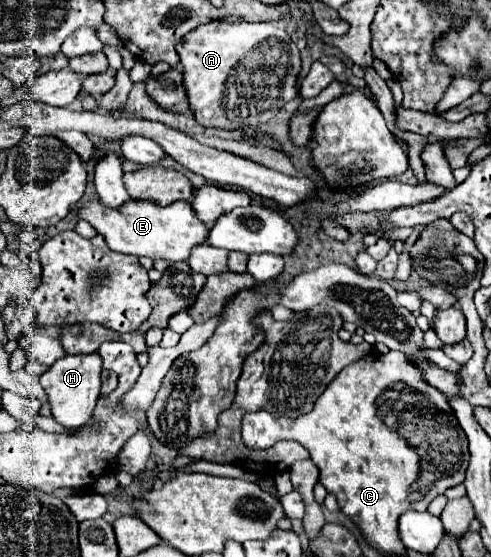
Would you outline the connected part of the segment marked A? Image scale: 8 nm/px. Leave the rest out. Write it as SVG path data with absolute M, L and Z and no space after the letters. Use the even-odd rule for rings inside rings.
M224 17L206 23L190 31L178 45L180 63L184 67L184 87L188 93L190 109L198 123L204 127L220 129L240 129L244 125L264 125L270 121L290 99L298 95L296 79L300 73L300 51L290 35L278 23L250 23L240 17Z

